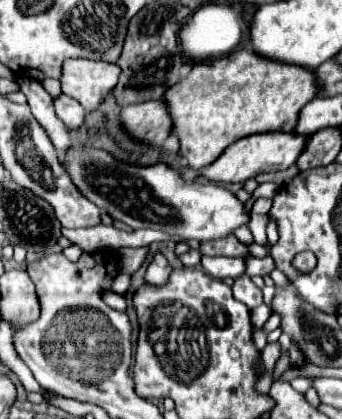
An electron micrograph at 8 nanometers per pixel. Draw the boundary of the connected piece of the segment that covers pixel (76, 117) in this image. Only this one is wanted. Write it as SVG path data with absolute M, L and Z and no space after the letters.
M60 96L60 98L56 98L54 100L54 108L56 108L56 114L62 118L62 122L68 126L68 128L72 128L72 130L76 130L76 128L80 128L80 126L84 126L84 118L86 118L86 110L82 108L82 104L80 102L76 102L74 98L70 98L70 96Z

